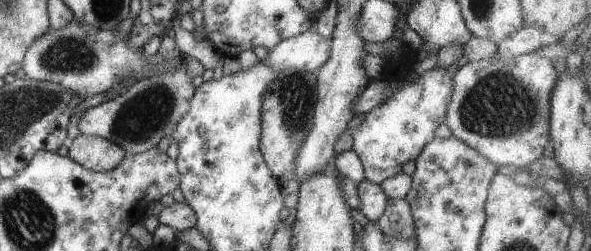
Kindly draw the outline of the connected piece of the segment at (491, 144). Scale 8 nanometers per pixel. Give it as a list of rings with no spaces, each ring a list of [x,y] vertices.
[[[529,53],[507,58],[495,55],[467,62],[451,78],[452,89],[445,111],[451,136],[494,165],[526,167],[542,155],[549,141],[549,101],[558,79],[551,60]]]

